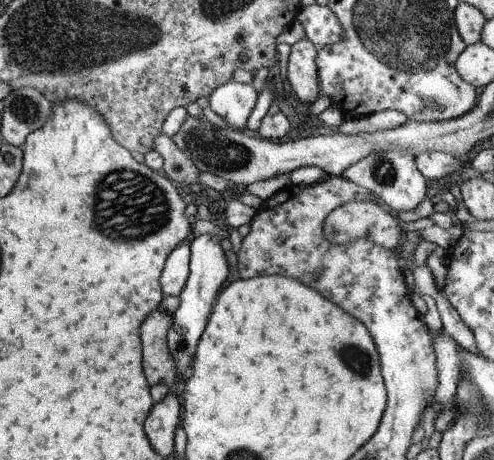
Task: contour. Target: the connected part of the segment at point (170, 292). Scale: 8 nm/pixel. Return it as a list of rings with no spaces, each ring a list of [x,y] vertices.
[[[189,244],[176,246],[166,257],[159,284],[165,296],[176,297],[184,287],[189,272]]]

